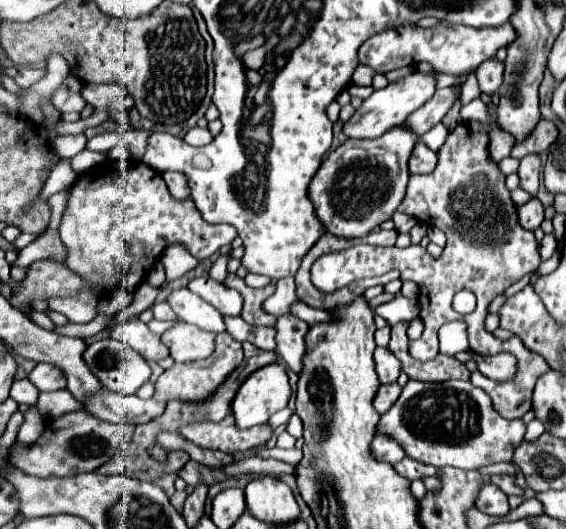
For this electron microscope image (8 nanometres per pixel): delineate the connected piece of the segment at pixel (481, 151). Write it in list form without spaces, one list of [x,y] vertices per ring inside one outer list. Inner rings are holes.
[[[459,123],[449,131],[445,143],[439,149],[439,163],[429,175],[411,175],[405,199],[397,211],[423,221],[425,225],[437,225],[447,235],[447,245],[439,259],[433,259],[427,249],[420,245],[410,245],[407,249],[392,247],[371,247],[355,245],[339,253],[327,253],[319,257],[311,267],[311,281],[321,291],[335,291],[353,279],[375,277],[387,273],[387,269],[399,269],[401,281],[415,281],[421,289],[419,297],[419,319],[425,329],[415,341],[409,341],[409,355],[417,361],[431,361],[437,357],[437,331],[441,325],[463,319],[469,325],[469,345],[477,355],[497,355],[511,353],[517,357],[515,379],[503,384],[486,378],[479,371],[471,373],[473,385],[483,389],[492,399],[494,408],[507,419],[517,419],[527,413],[532,405],[533,387],[537,375],[543,375],[549,365],[539,353],[529,351],[521,339],[511,337],[507,341],[497,339],[485,329],[485,317],[489,303],[503,293],[509,285],[517,283],[523,275],[535,271],[541,263],[539,245],[533,231],[521,227],[517,219],[517,205],[511,199],[511,191],[505,185],[505,175],[499,165],[489,157],[489,133],[491,125],[485,123]],[[461,289],[473,291],[477,297],[477,307],[469,315],[459,315],[453,311],[453,295]]]

